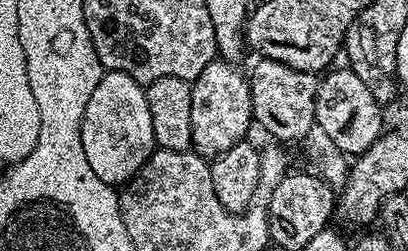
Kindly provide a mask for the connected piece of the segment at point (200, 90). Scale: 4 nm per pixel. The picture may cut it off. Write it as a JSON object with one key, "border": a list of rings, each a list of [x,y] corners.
{"border":[[[222,60],[210,62],[191,83],[193,96],[193,136],[191,149],[208,160],[220,158],[229,148],[248,137],[247,129],[252,128],[251,96],[248,81],[234,71],[230,63]]]}

